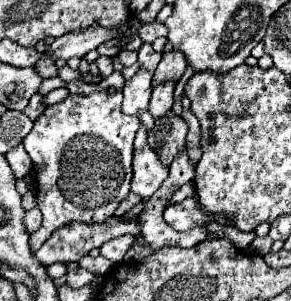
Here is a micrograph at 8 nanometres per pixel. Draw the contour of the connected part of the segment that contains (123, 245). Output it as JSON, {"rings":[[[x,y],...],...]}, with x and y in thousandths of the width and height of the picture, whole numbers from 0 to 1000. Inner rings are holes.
{"rings":[[[416,781],[416,787],[402,787],[402,794],[381,794],[381,801],[368,801],[368,807],[354,807],[354,821],[340,821],[340,834],[347,834],[347,847],[361,854],[361,860],[375,860],[375,867],[388,867],[388,874],[416,874],[423,867],[423,854],[430,854],[430,841],[443,834],[443,821],[457,814],[457,781]]]}

